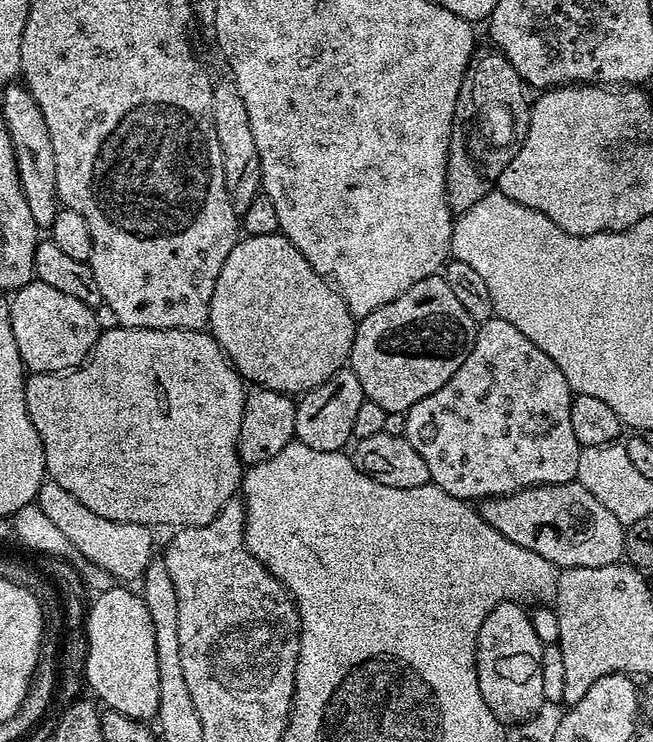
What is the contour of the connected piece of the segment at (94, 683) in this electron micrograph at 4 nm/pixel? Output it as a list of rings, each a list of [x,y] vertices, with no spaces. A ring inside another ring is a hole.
[[[114,586],[99,593],[91,601],[86,612],[88,633],[88,657],[84,667],[87,687],[96,691],[95,699],[105,709],[121,712],[135,720],[151,721],[158,710],[158,654],[154,650],[154,622],[150,622],[150,610],[146,610],[143,595],[131,592],[131,587]]]

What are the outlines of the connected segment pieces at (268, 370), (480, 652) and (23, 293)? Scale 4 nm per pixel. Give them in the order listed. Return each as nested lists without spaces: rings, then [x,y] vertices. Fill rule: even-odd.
[[[275,232],[237,239],[234,250],[226,254],[218,282],[214,282],[214,298],[210,298],[206,328],[249,385],[303,394],[326,382],[326,378],[348,364],[357,323],[357,317],[350,314],[346,302],[331,283],[323,280],[314,266],[302,258],[298,246]]]
[[[503,600],[482,622],[476,643],[476,669],[478,690],[486,698],[486,706],[505,725],[520,724],[528,720],[546,701],[542,694],[542,654],[544,645],[532,625],[529,609],[523,603]]]
[[[37,279],[11,293],[8,309],[14,342],[29,373],[71,372],[80,367],[102,331],[95,311],[86,302],[78,302],[78,298],[70,298],[70,294],[62,294],[62,290]]]

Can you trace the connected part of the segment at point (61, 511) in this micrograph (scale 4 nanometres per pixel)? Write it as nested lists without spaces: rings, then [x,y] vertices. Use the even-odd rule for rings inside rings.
[[[45,479],[44,485],[38,490],[36,505],[70,538],[70,542],[76,548],[77,553],[83,557],[87,563],[95,568],[106,570],[117,581],[132,582],[139,581],[143,577],[146,566],[154,559],[152,552],[152,532],[153,529],[146,524],[127,524],[126,522],[110,522],[110,518],[98,518],[94,510],[86,510],[70,490],[62,490],[58,482]]]

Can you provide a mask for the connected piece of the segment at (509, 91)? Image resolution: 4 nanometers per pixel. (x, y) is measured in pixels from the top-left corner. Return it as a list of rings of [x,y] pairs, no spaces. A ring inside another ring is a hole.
[[[491,50],[475,61],[470,74],[470,94],[474,97],[474,118],[466,126],[468,152],[476,161],[476,167],[485,177],[498,178],[506,166],[518,154],[522,142],[532,125],[530,89],[524,79],[510,66],[510,62],[499,50]]]

